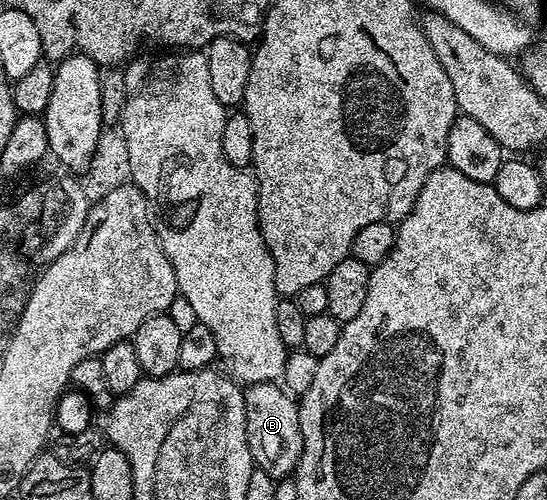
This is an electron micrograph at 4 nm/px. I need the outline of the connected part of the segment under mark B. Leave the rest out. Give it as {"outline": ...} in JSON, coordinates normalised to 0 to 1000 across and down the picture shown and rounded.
{"outline":[[[508,762],[461,764],[448,794],[455,904],[468,934],[505,960],[517,960],[537,950],[539,932],[547,926],[547,914],[554,902],[547,814],[541,798]]]}

